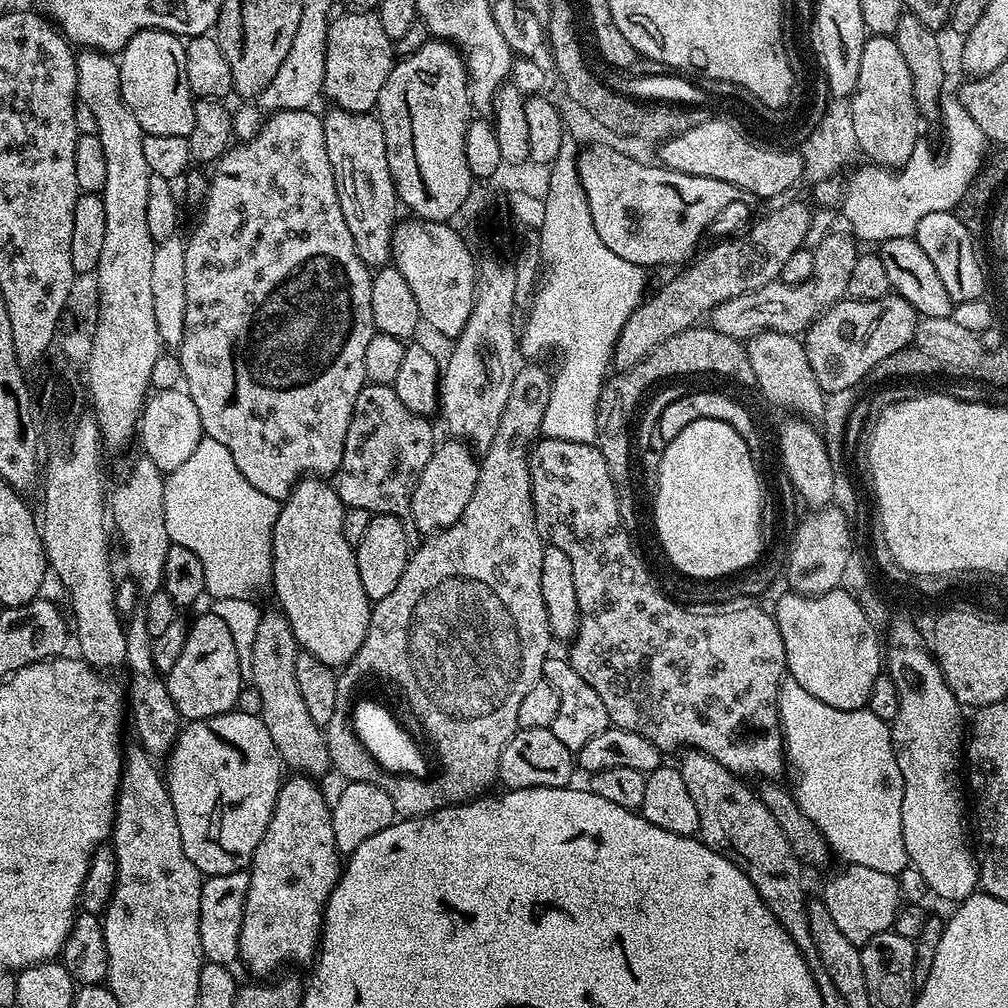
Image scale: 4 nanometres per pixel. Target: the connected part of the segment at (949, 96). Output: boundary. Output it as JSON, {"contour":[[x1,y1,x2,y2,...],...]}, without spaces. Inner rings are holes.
{"contour":[[952,78,945,79,942,86,938,123,944,127,944,153,937,160,924,146,918,146,898,171,862,164,847,182,845,180,840,207,851,226,851,233,859,241,879,244,890,238,912,236,926,214,951,212,959,205,962,194,974,182,976,169,984,166,990,141,963,108,957,81,952,81]]}

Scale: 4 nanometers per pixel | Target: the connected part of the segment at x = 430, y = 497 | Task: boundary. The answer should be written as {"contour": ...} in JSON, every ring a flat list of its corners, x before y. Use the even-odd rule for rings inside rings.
{"contour":[[448,438,445,444,437,443,430,454,430,462,426,462,426,470,422,470,414,486,410,520,416,523,417,530,431,534,456,524,470,498,474,498,479,473,477,453,463,439]]}

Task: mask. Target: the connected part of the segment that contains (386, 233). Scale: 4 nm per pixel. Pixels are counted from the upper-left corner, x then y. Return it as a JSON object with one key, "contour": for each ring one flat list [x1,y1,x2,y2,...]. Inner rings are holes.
{"contour":[[335,106,329,109,322,116,326,154,330,154,342,218,346,218,350,238,354,238,358,258,362,258,369,269,383,268,392,259,392,229,397,219,396,208,398,209,396,187,390,174,390,162,386,158,384,131,375,115,347,112]]}

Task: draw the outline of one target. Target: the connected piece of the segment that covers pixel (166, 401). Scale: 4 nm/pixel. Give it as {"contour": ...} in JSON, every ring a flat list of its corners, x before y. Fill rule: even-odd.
{"contour":[[181,387,171,388,170,390,153,391,145,401,143,414,138,425,138,442,142,444,143,455,151,460,163,474,169,474,187,462,189,457,196,451,200,441,203,439,203,428,201,418,198,415,198,406,190,398,187,389]]}

